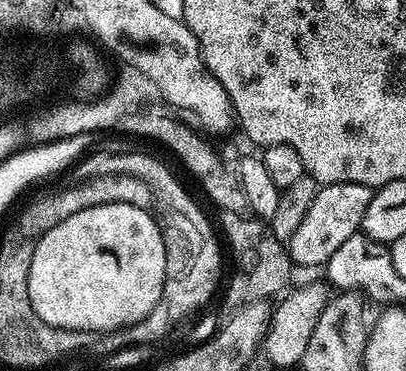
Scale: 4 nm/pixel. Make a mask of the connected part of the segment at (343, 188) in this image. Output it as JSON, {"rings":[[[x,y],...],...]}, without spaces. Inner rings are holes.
{"rings":[[[337,183],[324,185],[316,192],[313,203],[305,211],[305,217],[293,231],[289,242],[289,252],[292,262],[299,265],[326,266],[327,260],[349,239],[349,235],[360,232],[365,219],[365,207],[371,202],[372,189],[361,183]]]}

